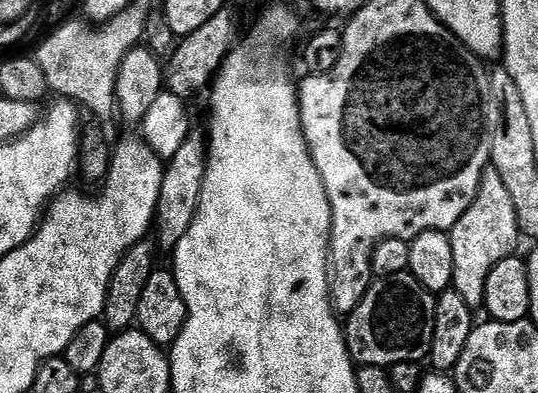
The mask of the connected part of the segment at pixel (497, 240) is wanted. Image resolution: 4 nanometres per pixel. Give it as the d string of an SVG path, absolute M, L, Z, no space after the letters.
M493 166L488 167L483 173L481 184L477 190L475 201L455 221L453 230L448 232L451 243L451 251L454 253L454 275L452 290L457 290L457 295L466 307L481 309L485 306L485 294L487 293L487 281L491 271L504 258L512 256L518 249L517 218L515 217L515 205L511 205L511 193L507 193L507 185L503 185L503 177Z

